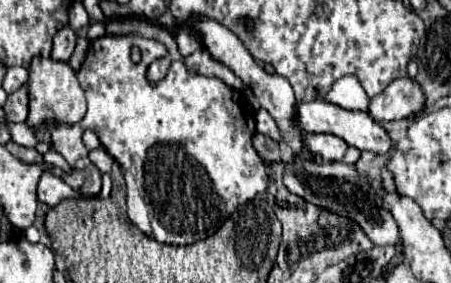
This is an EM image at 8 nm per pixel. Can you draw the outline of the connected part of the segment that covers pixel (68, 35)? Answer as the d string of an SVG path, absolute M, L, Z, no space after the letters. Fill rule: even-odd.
M62 26L58 30L58 34L54 36L54 44L52 44L52 60L58 62L68 62L68 58L72 56L76 46L76 34L70 26Z

